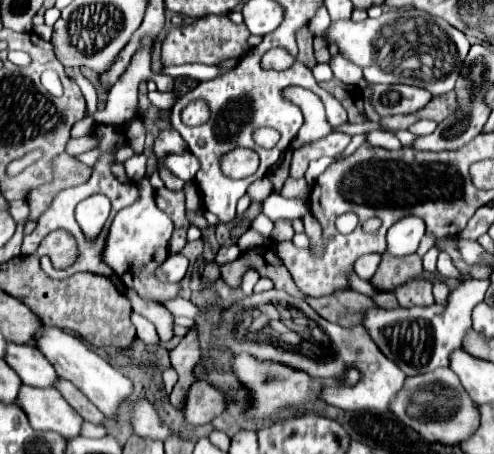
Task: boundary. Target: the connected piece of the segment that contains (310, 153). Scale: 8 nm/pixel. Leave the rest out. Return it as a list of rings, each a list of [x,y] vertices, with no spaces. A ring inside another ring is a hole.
[[[334,132],[334,134],[328,134],[328,136],[320,138],[320,140],[314,140],[310,144],[304,144],[304,146],[296,148],[294,156],[292,156],[289,175],[292,178],[304,177],[310,160],[316,160],[320,156],[330,156],[330,158],[340,156],[344,152],[344,148],[350,144],[350,140],[352,138],[348,134]]]

